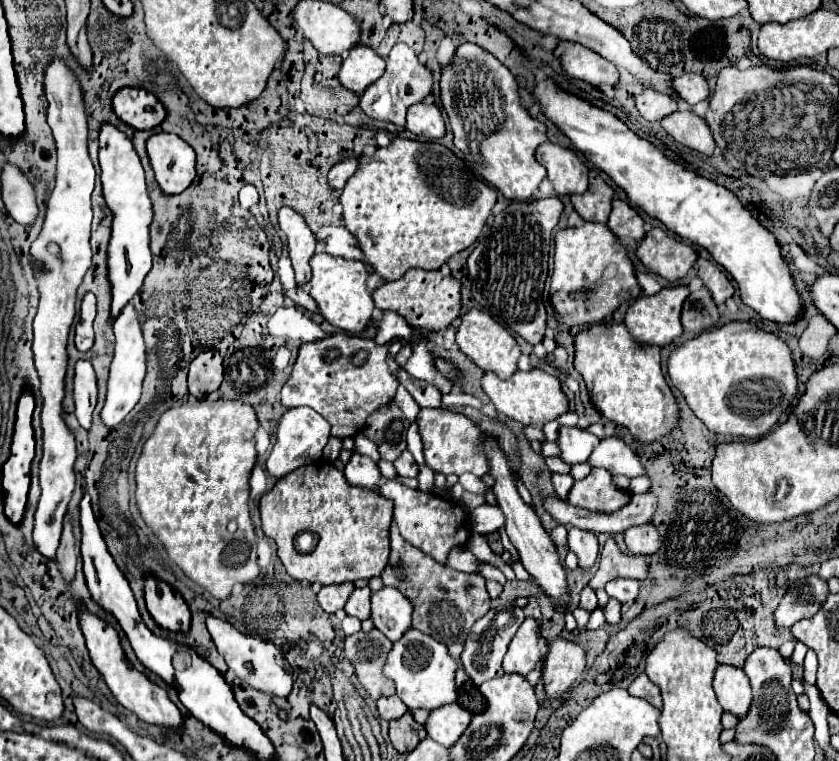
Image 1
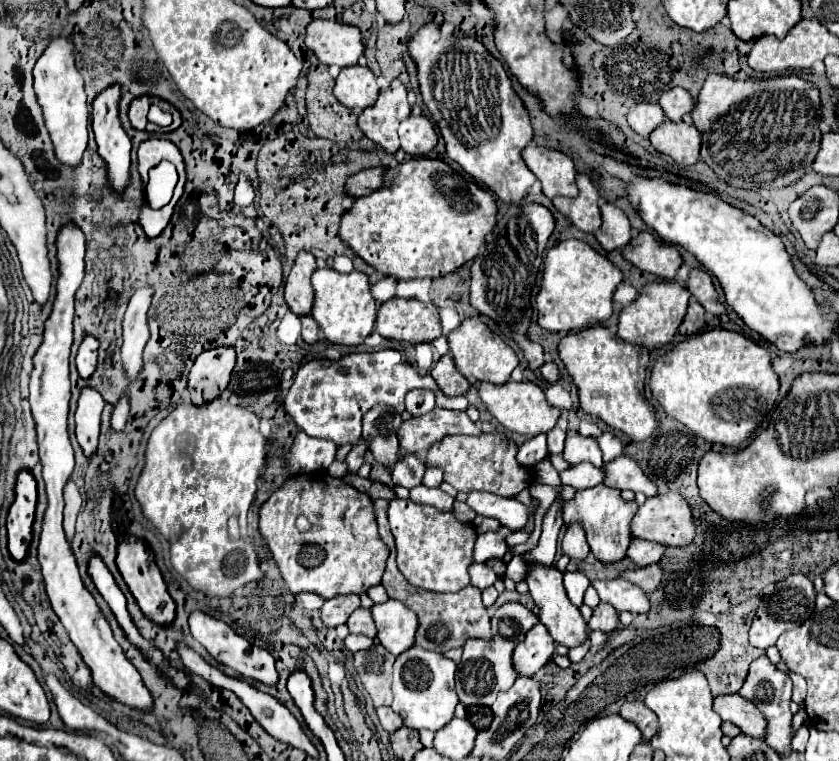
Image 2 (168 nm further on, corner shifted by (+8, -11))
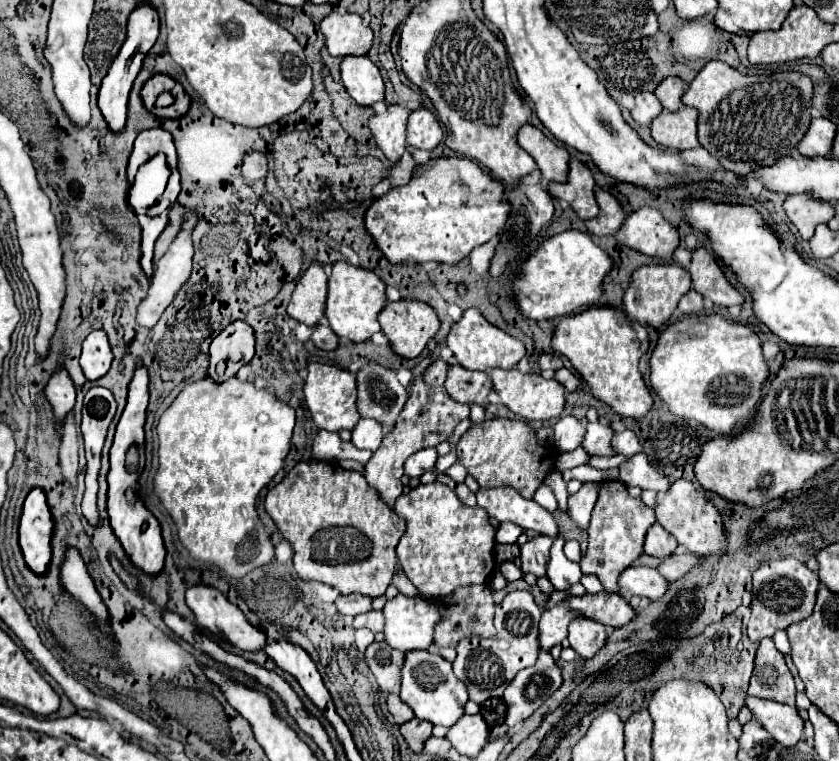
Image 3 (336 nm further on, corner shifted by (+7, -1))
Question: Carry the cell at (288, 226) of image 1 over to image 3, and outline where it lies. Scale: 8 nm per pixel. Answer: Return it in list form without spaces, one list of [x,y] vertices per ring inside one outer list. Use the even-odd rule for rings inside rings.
[[[311,260],[309,268],[299,274],[287,312],[297,322],[315,326],[325,316],[325,296],[327,296],[327,274],[321,262]]]

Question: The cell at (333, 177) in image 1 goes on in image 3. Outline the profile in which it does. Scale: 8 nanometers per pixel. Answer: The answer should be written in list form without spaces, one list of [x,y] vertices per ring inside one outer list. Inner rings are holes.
[[[405,152],[405,156],[401,156],[401,160],[389,168],[389,174],[387,174],[387,180],[391,182],[391,186],[403,186],[409,182],[411,178],[411,172],[417,164],[413,162],[413,158],[409,156],[409,152]]]

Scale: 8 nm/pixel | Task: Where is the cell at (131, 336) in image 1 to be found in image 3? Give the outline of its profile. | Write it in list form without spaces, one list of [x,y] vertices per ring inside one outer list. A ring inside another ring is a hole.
[[[187,212],[185,214],[185,222],[183,222],[183,228],[179,232],[179,236],[175,238],[175,242],[171,244],[169,252],[153,266],[153,280],[149,280],[149,288],[147,288],[147,296],[139,302],[137,306],[137,324],[141,328],[153,328],[157,324],[157,320],[161,318],[163,310],[171,304],[173,296],[183,288],[183,282],[187,280],[189,272],[191,272],[191,256],[193,256],[193,244],[191,244],[191,232],[193,232],[193,226],[197,222],[197,216],[193,212]]]

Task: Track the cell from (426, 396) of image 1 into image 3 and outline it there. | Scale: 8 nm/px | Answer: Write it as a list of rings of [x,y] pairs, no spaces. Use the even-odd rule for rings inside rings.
[[[435,360],[427,370],[425,370],[425,374],[423,374],[423,380],[425,380],[425,384],[429,384],[429,386],[443,386],[443,382],[445,382],[445,372],[447,372],[447,364],[443,362],[443,360]]]

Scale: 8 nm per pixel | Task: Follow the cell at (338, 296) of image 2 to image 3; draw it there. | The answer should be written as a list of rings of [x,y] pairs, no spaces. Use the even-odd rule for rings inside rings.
[[[343,260],[333,264],[331,276],[329,276],[329,292],[327,292],[327,302],[325,302],[325,318],[331,326],[331,330],[339,338],[347,338],[351,342],[365,342],[369,340],[375,332],[381,330],[377,322],[377,314],[385,306],[385,284],[377,274],[371,270],[351,266]]]

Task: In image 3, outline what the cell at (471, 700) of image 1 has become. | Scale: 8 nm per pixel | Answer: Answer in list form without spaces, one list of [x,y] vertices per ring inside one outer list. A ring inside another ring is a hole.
[[[490,698],[480,704],[480,714],[483,714],[483,718],[487,721],[489,728],[497,726],[503,722],[505,714],[507,712],[507,706],[502,698]]]

